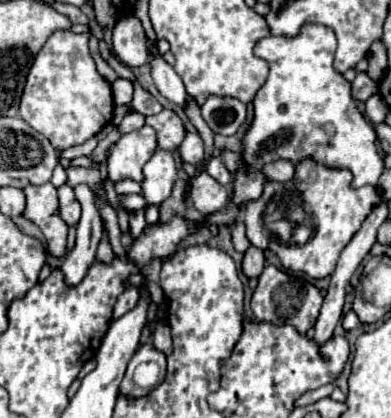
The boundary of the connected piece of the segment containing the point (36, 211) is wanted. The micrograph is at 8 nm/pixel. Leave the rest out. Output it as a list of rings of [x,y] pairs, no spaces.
[[[46,182],[42,186],[28,186],[26,192],[26,210],[24,218],[34,222],[44,238],[46,238],[46,250],[54,258],[62,258],[66,254],[66,236],[68,226],[58,216],[58,196],[52,182]]]

